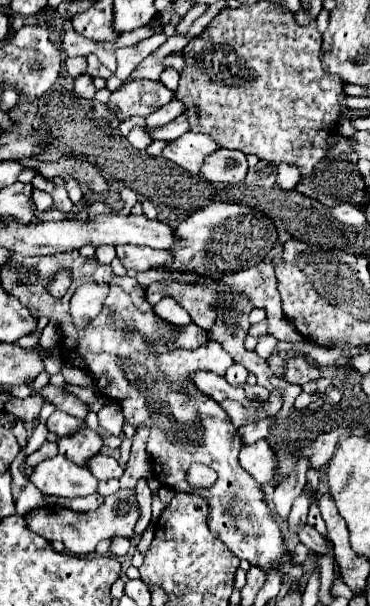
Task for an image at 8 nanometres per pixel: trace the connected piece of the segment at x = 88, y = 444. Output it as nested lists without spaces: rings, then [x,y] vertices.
[[[86,427],[74,431],[74,433],[68,435],[68,437],[60,437],[60,439],[58,439],[60,453],[62,453],[64,457],[68,457],[70,461],[78,463],[78,465],[84,465],[84,459],[100,453],[102,445],[104,445],[102,437],[100,437],[96,431],[86,429]]]

